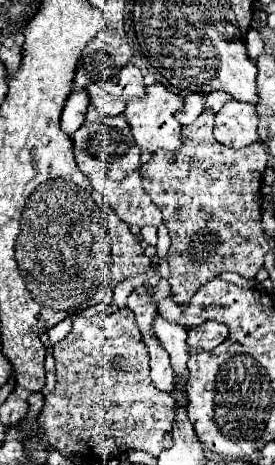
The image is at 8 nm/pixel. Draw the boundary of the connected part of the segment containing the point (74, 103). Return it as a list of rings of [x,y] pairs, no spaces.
[[[72,91],[70,93],[66,107],[62,111],[62,119],[60,119],[60,127],[66,135],[72,137],[76,133],[76,129],[84,123],[88,103],[90,103],[90,99],[88,99],[86,91]]]

